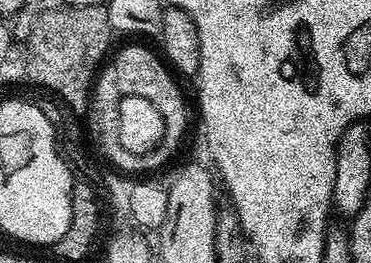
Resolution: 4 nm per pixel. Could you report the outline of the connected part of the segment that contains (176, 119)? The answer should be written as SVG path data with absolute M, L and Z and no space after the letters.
M129 42L126 48L118 47L112 57L111 65L116 73L116 81L119 82L119 90L122 96L134 96L135 98L147 98L147 102L155 105L155 110L163 117L165 133L161 139L161 144L155 146L155 150L149 152L148 173L153 174L160 169L161 164L165 164L177 152L177 147L181 144L181 139L185 136L185 131L189 128L189 108L185 105L185 96L181 93L181 88L177 85L178 77L171 71L168 63L156 51L144 48L144 43Z

